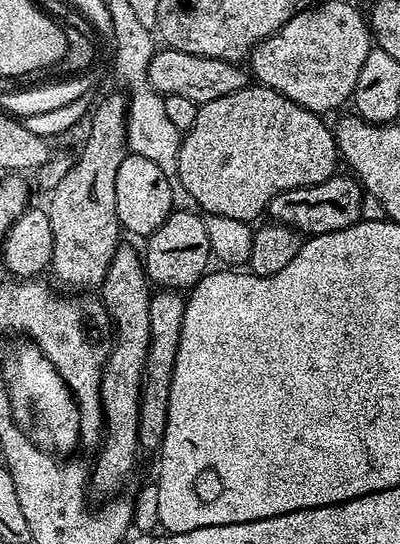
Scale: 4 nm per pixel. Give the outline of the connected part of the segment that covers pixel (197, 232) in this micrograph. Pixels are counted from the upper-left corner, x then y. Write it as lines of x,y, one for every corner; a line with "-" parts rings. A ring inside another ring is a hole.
181,207
170,213
166,221
154,233
149,234
144,245
145,276
154,286
162,290
188,291
205,276
210,268
211,254
205,217
192,208

